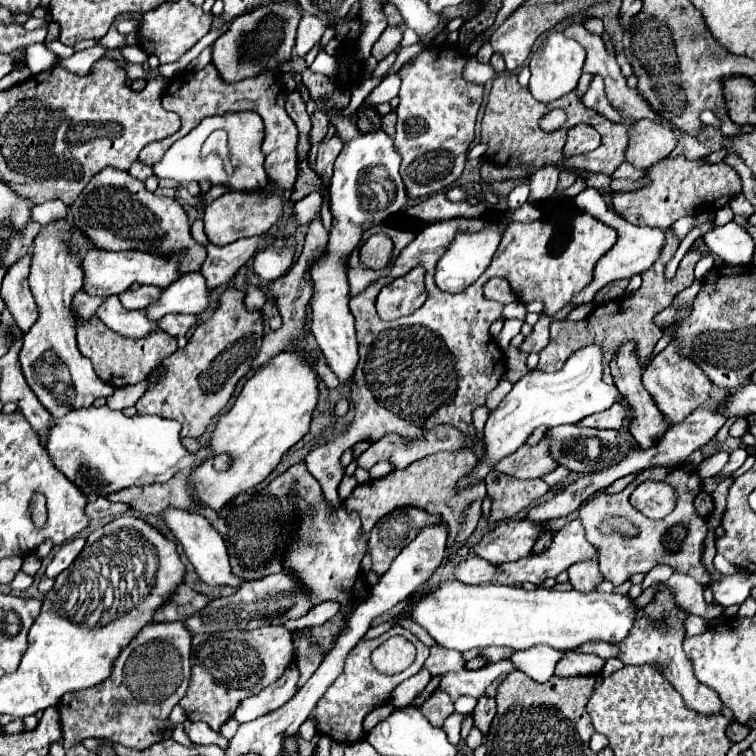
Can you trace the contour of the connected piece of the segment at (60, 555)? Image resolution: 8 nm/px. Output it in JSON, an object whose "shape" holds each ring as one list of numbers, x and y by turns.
{"shape":[[76,538,76,540,72,540,70,544,64,544,62,548,58,548,56,552,54,552,54,556,52,556,52,562,48,564,48,568,46,568,46,576,48,578,56,578,62,570,66,570,74,560,76,560,76,556,80,554,80,550,84,548,84,538]]}

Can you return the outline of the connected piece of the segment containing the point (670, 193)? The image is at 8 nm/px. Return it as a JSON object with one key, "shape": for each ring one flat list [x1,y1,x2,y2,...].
{"shape":[[680,156,664,158,662,162,650,168,648,176,652,178,650,186,638,192,614,192,610,196,614,210,634,226,668,228,672,222,676,222,686,214,696,214,700,210,716,212,742,192,742,184,736,170,724,162,706,164,696,160,690,162]]}

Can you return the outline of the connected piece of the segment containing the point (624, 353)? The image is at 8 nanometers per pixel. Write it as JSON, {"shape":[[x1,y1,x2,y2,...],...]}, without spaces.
{"shape":[[628,342,628,344,624,344,620,348,620,352,610,362,610,370,612,370,612,376,614,376,614,384,618,386,620,394,628,400,628,404,630,404,630,408,634,412,630,432,632,432,634,440,638,442,638,448,648,450,648,446,654,446,664,436,664,432,668,428,668,422,664,420,664,416,660,414,660,410,654,404,654,398,648,394,648,390,642,384,642,368,640,368,640,362,638,362,638,358,634,354,634,344,632,342]]}

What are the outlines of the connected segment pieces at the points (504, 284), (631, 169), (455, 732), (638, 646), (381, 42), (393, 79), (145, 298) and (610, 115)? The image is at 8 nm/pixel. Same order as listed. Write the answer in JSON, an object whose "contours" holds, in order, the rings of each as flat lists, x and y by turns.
{"contours":[[[492,278,492,280,488,280,486,286,484,286,484,296,488,300,496,300,500,304,510,304,510,302,518,300,514,290,512,290,512,286,510,286,510,282,504,280,504,278]],[[624,162,622,166,618,166,618,170,614,172,614,174,622,174,622,178,642,178,642,176,646,176,646,172,648,170,636,170,636,166,632,166,630,162]],[[454,712,452,716,448,716,448,720,444,722,444,732,448,734,448,740,452,744,458,744,460,742,460,728,462,728,462,722,466,720,466,714,458,714]],[[660,590,656,594,656,598,646,606,646,612,640,614,640,618,636,618,630,636,624,642,620,642,620,650,622,650,620,660,624,664,638,664,638,666,640,664,656,664,656,668,668,678,668,682,684,698,684,702,690,710,706,714,706,716,720,714,724,704,720,702,718,694,712,688,708,688,696,680,696,676,692,672,692,664,682,650,682,640,686,636,682,618,684,618,684,612,674,604,670,592]],[[388,26,388,28,382,32,382,36,378,38,376,46,372,48,372,56,374,56,376,60,386,58,390,52,394,52,394,50,398,48,400,40,402,40,402,28,400,28,400,26]],[[399,71,390,74,390,78,382,78,380,84,366,96,364,104,368,106,378,106,382,102,390,102,394,96,398,96,398,88,400,88,401,79,399,76]],[[140,286,138,290,126,290,124,294,120,294,120,302,128,310,140,310,156,302,160,298,160,292,160,286]],[[592,76,592,82,582,100,588,108,600,112,604,118,608,118,612,122,624,122,624,116,620,116,620,110,616,110,612,104,608,104,608,98,604,92,604,82,598,76]]]}

